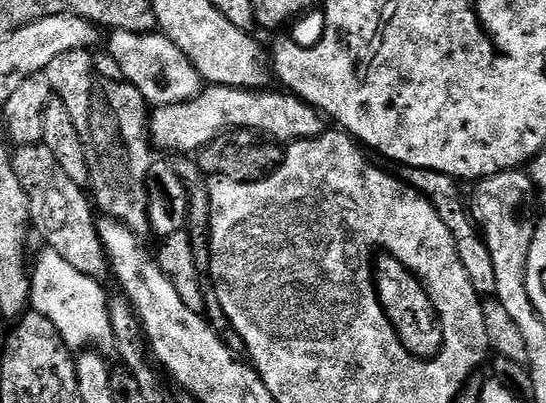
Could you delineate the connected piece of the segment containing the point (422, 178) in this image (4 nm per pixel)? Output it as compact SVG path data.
M401 167L400 177L412 188L416 188L436 208L440 220L448 227L448 232L456 240L456 248L460 256L460 264L464 264L464 272L468 272L468 280L472 280L472 288L476 288L479 296L493 296L496 292L496 267L492 264L492 256L488 252L488 244L474 224L468 202L462 199L459 179L448 176L444 172L436 172L428 168Z

